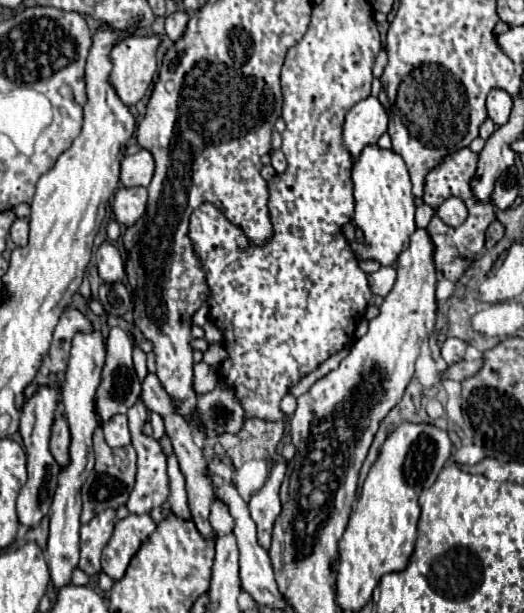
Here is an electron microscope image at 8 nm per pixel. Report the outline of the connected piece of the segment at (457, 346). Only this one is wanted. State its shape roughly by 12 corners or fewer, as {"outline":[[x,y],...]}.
{"outline":[[447,339],[441,347],[441,357],[447,365],[463,359],[467,343]]}

